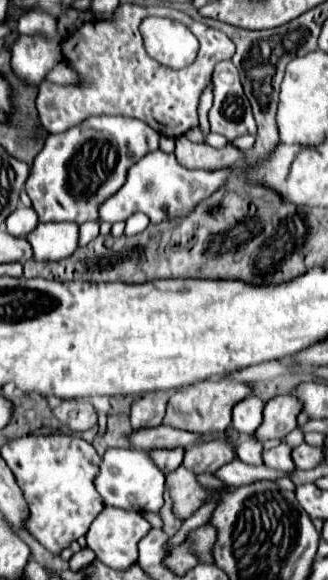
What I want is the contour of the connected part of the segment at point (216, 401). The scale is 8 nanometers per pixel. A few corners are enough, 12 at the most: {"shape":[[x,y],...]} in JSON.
{"shape":[[229,378],[177,390],[163,424],[195,434],[227,430],[251,392]]}

